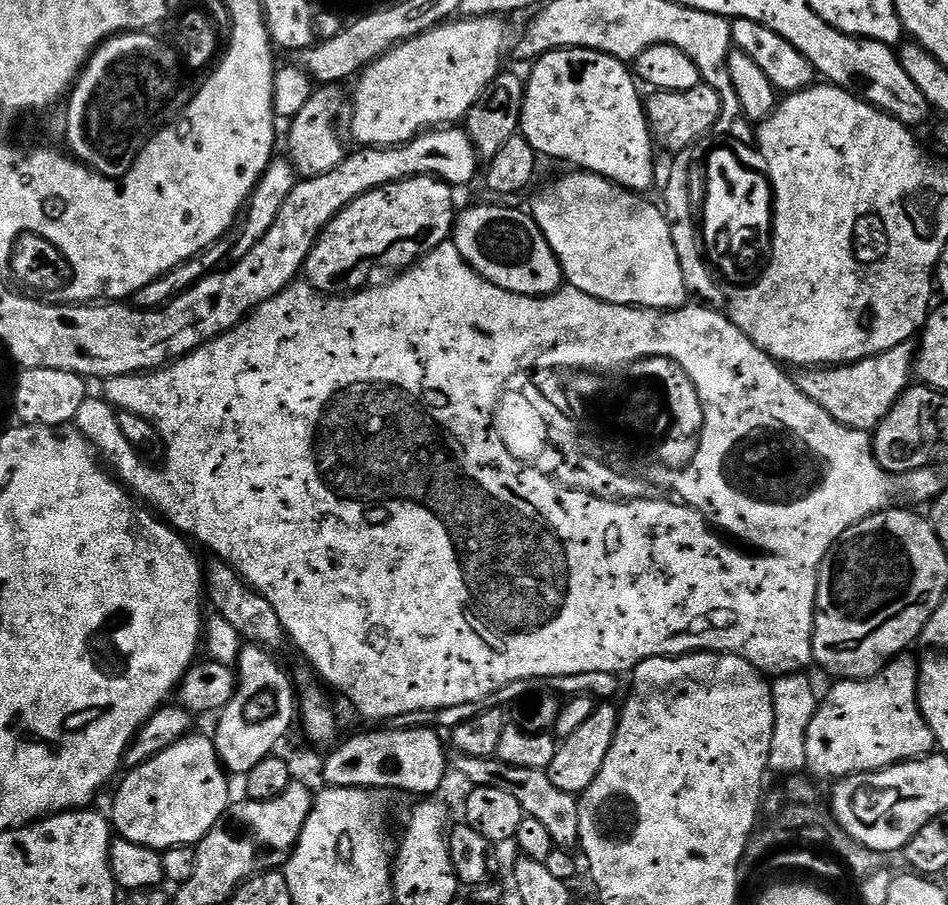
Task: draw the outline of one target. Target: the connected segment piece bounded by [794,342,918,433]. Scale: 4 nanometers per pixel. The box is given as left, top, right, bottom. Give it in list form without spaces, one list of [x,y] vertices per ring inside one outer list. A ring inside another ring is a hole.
[[[915,343],[899,344],[888,352],[855,360],[852,364],[800,370],[795,373],[794,379],[798,390],[802,390],[810,402],[818,402],[818,406],[822,406],[830,418],[848,428],[871,433],[880,425],[882,418],[890,414],[893,402],[910,386],[917,351]]]

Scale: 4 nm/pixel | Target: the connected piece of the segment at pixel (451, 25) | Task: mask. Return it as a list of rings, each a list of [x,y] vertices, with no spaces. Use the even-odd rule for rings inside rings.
[[[500,16],[456,18],[423,32],[404,44],[397,44],[382,58],[368,65],[355,81],[356,93],[350,96],[352,136],[357,145],[370,148],[390,148],[408,144],[422,132],[463,121],[478,102],[482,90],[502,71],[500,63],[509,55],[508,28]]]

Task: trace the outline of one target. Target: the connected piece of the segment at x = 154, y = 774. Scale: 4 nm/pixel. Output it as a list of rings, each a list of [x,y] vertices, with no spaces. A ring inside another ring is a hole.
[[[196,735],[182,737],[174,742],[174,746],[162,750],[162,754],[150,758],[150,762],[131,769],[127,773],[128,777],[119,781],[120,789],[116,792],[116,801],[112,804],[112,812],[110,811],[110,823],[119,839],[157,850],[195,846],[223,818],[224,813],[229,811],[229,773],[220,763],[215,743],[209,737],[207,740],[204,736]]]

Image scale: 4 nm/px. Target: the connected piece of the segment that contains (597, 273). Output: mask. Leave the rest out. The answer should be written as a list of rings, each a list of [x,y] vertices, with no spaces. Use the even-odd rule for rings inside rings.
[[[568,170],[568,173],[561,180],[556,180],[553,184],[546,185],[537,194],[536,201],[533,202],[532,208],[530,207],[530,215],[535,220],[536,225],[542,230],[546,242],[550,242],[550,250],[554,250],[554,254],[560,263],[560,269],[564,272],[565,281],[571,287],[582,290],[602,302],[621,304],[631,308],[657,308],[666,312],[669,308],[682,308],[689,303],[690,297],[688,295],[688,287],[686,286],[686,278],[682,278],[682,266],[678,263],[678,250],[674,250],[671,228],[667,224],[667,218],[657,205],[655,208],[648,201],[648,198],[645,198],[643,195],[629,192],[627,188],[620,188],[618,185],[613,184],[611,180],[595,176],[593,172]]]

